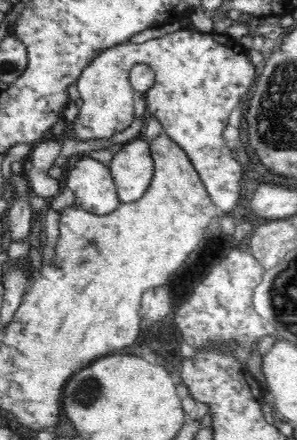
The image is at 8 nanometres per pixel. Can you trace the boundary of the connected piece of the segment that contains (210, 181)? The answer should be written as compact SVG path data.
M195 28L179 29L163 37L150 39L141 44L124 41L111 48L105 48L99 56L81 70L81 76L75 82L83 105L75 120L77 140L109 140L111 136L127 130L135 120L134 90L129 81L129 72L135 64L148 64L155 71L155 84L143 95L146 100L147 115L154 115L163 125L166 134L175 141L190 158L215 206L227 212L235 211L241 202L241 180L243 167L232 155L229 143L223 137L228 124L245 107L251 86L255 82L255 65L249 61L246 48L228 34L202 33Z

